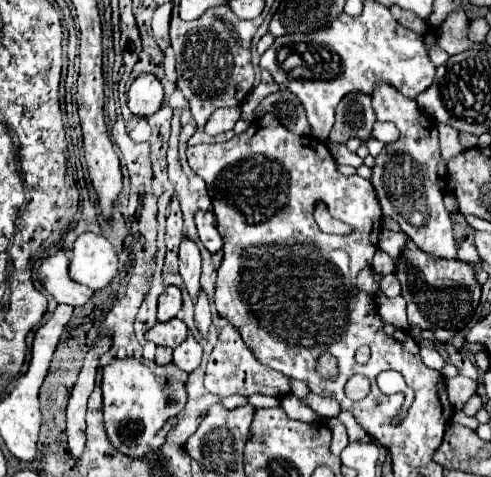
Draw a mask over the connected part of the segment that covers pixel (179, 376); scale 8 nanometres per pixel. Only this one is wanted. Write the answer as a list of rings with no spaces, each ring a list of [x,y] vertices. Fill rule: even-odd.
[[[131,358],[131,360],[113,360],[103,368],[103,422],[109,442],[123,454],[131,458],[145,458],[163,444],[161,430],[165,424],[177,416],[185,402],[187,374],[181,372],[175,364],[157,366],[153,360]]]

